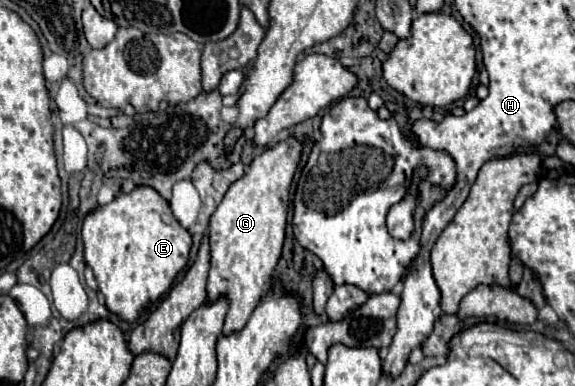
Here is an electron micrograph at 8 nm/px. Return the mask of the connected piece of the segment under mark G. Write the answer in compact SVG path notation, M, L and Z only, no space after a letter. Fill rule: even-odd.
M293 137L279 141L269 151L257 155L247 173L235 181L217 205L209 225L211 269L207 281L207 303L217 301L221 295L229 301L229 311L223 325L223 335L241 331L259 305L265 285L281 257L285 239L289 189L295 169L301 159L301 143Z

